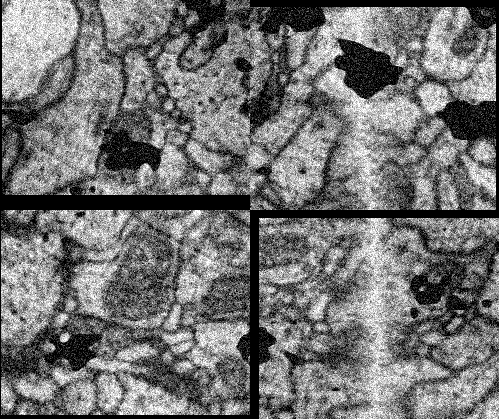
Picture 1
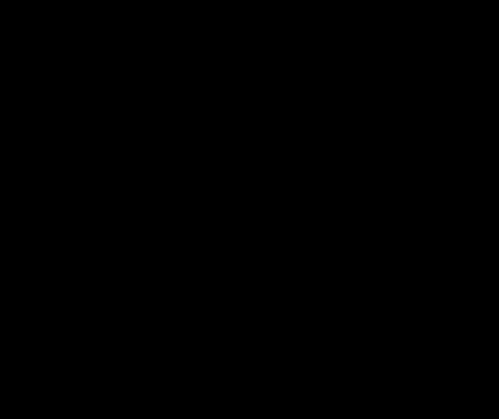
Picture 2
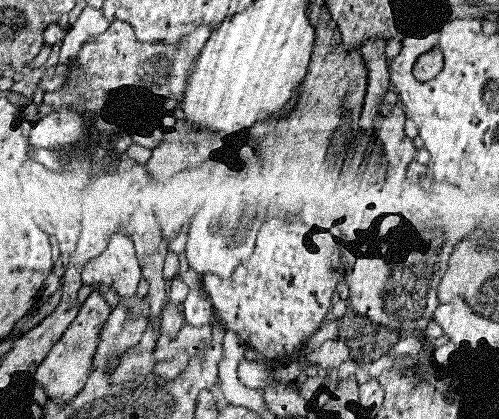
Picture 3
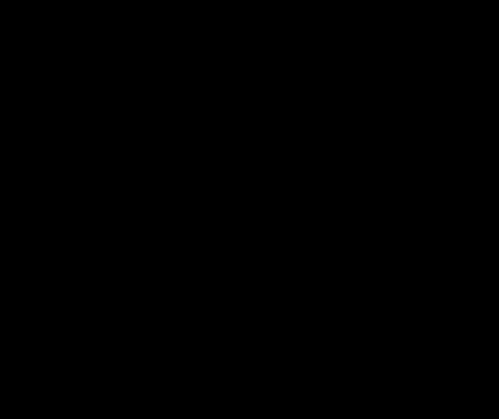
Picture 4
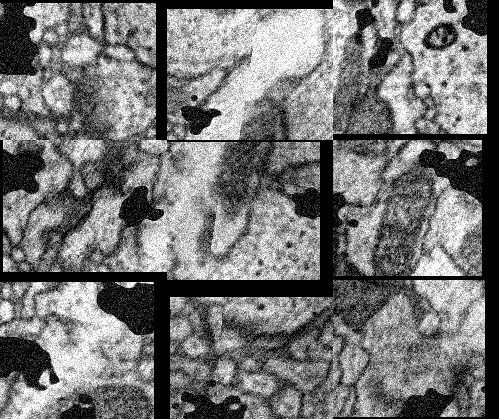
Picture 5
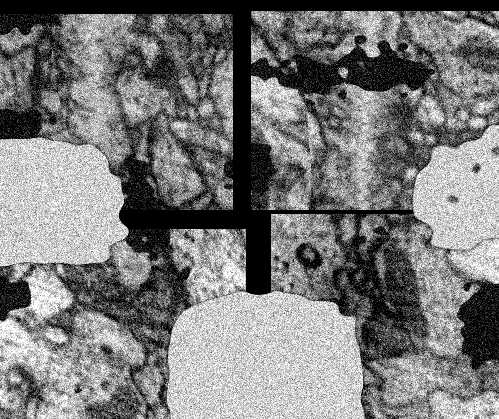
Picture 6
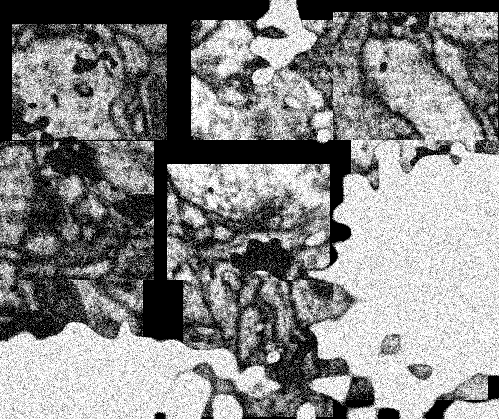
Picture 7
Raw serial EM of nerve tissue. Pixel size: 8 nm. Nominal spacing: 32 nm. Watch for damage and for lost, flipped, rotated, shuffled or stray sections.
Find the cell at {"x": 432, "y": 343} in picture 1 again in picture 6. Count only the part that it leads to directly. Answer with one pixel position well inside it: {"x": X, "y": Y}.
{"x": 346, "y": 143}

